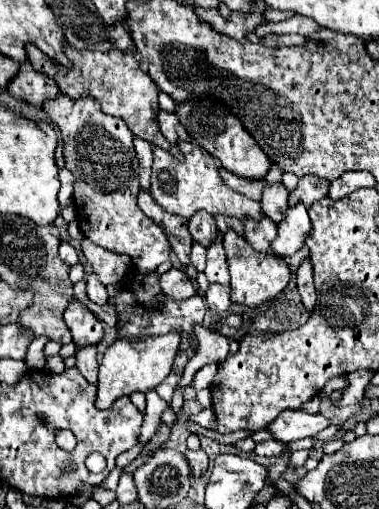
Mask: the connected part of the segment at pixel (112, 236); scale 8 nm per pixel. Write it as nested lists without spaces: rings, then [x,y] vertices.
[[[57,95],[55,99],[47,99],[43,103],[43,109],[53,119],[53,123],[59,127],[63,137],[63,159],[65,167],[75,175],[75,195],[73,205],[79,215],[79,227],[85,237],[89,237],[99,247],[105,247],[115,253],[125,253],[133,259],[133,265],[139,273],[149,275],[169,259],[169,241],[165,233],[137,207],[137,195],[139,195],[139,163],[133,149],[133,135],[129,127],[119,117],[105,115],[99,111],[99,103],[95,99],[83,95],[83,99],[67,99],[65,95]]]

